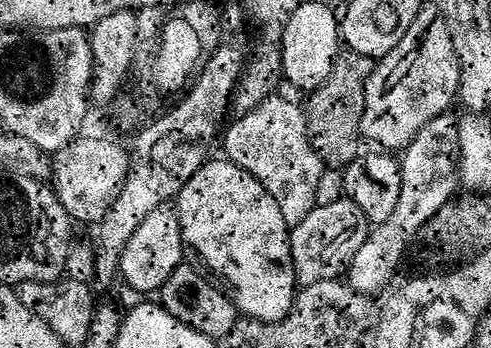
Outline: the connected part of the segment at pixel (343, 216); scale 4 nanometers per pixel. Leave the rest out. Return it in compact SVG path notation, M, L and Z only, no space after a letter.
M341 198L321 204L310 210L308 216L294 228L296 233L302 236L304 242L302 252L306 259L299 261L298 280L301 285L317 282L332 282L336 276L345 271L346 265L352 259L352 255L366 242L370 221L363 209L356 205L355 200Z

